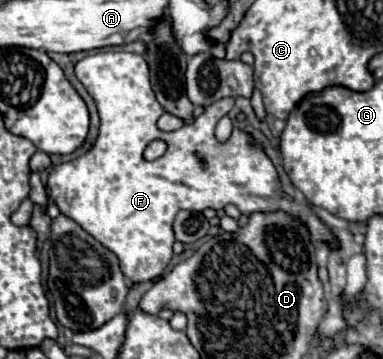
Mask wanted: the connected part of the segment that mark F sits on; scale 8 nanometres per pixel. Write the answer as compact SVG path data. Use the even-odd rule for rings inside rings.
M99 51L83 57L75 65L75 75L99 109L99 137L85 155L51 169L47 181L49 197L63 215L75 219L119 257L121 271L127 279L153 281L163 275L173 257L173 219L179 209L223 209L231 203L245 215L283 211L307 225L309 241L315 249L321 243L341 249L339 237L319 219L313 205L303 207L279 191L275 165L247 131L235 127L225 143L215 139L215 125L231 111L233 97L223 97L207 105L193 125L177 131L161 131L157 119L163 115L163 107L151 89L143 55ZM151 139L165 139L169 149L163 157L145 161L143 147Z

